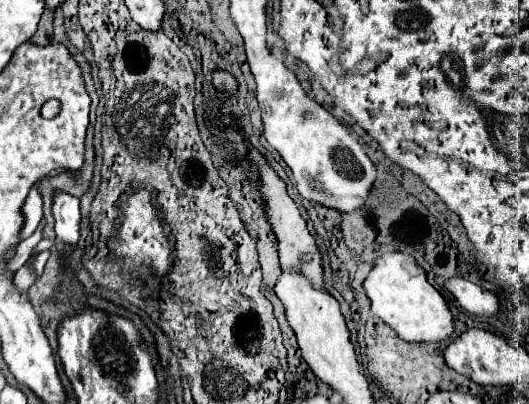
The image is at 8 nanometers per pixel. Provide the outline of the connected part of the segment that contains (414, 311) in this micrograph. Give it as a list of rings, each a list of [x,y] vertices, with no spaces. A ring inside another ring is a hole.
[[[384,253],[376,259],[364,289],[372,301],[372,313],[388,323],[404,341],[442,343],[452,337],[454,317],[444,297],[428,283],[426,271],[416,263],[414,257],[404,253]]]

